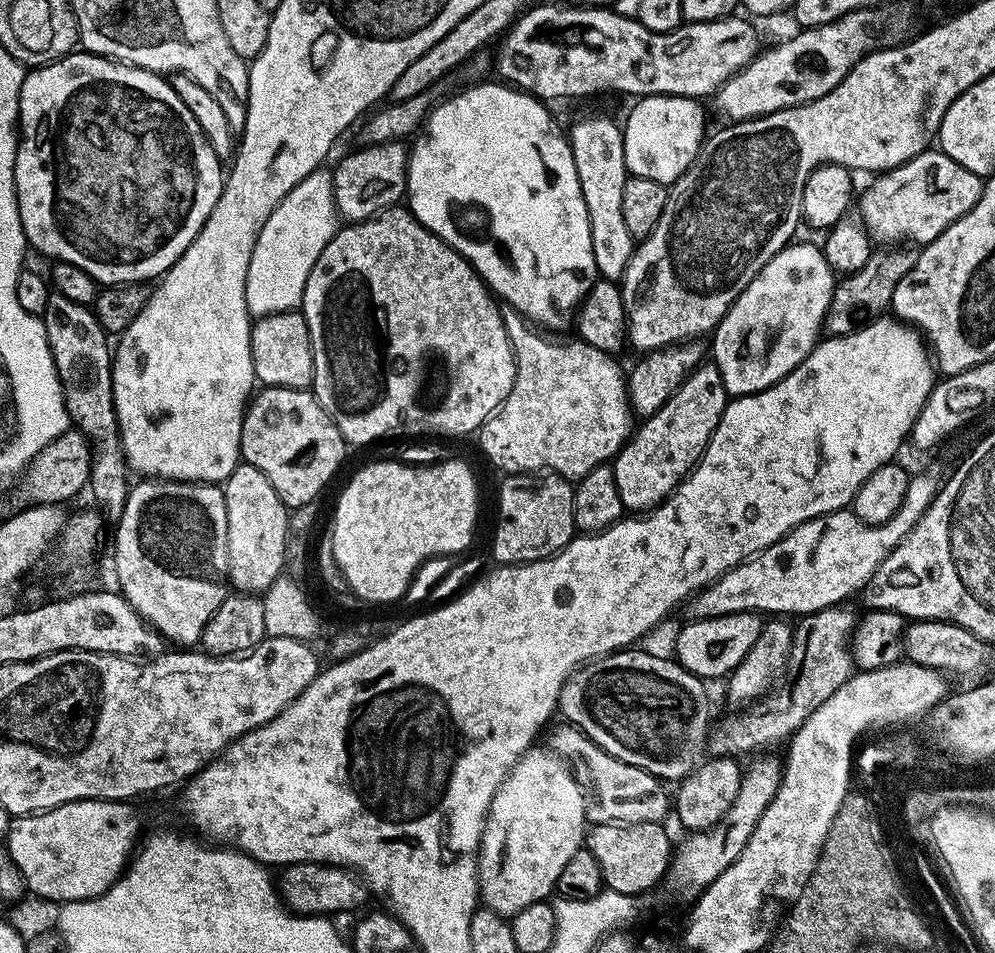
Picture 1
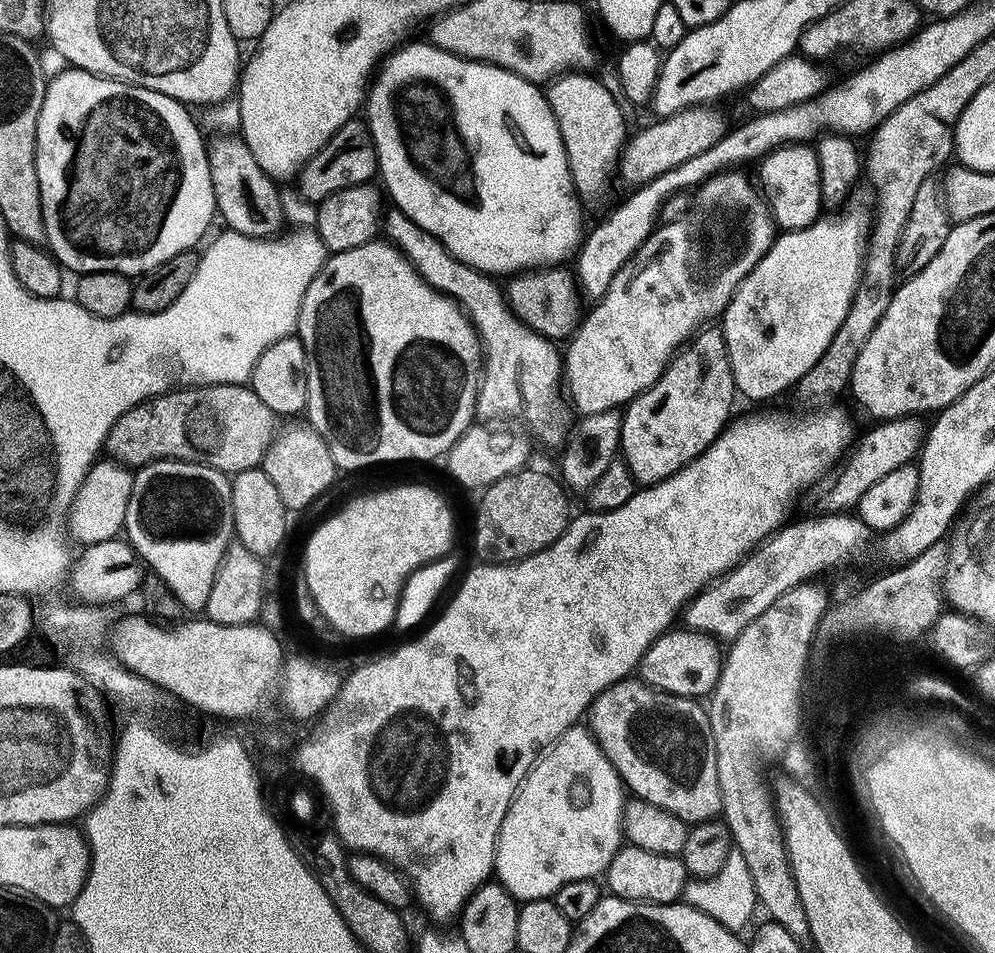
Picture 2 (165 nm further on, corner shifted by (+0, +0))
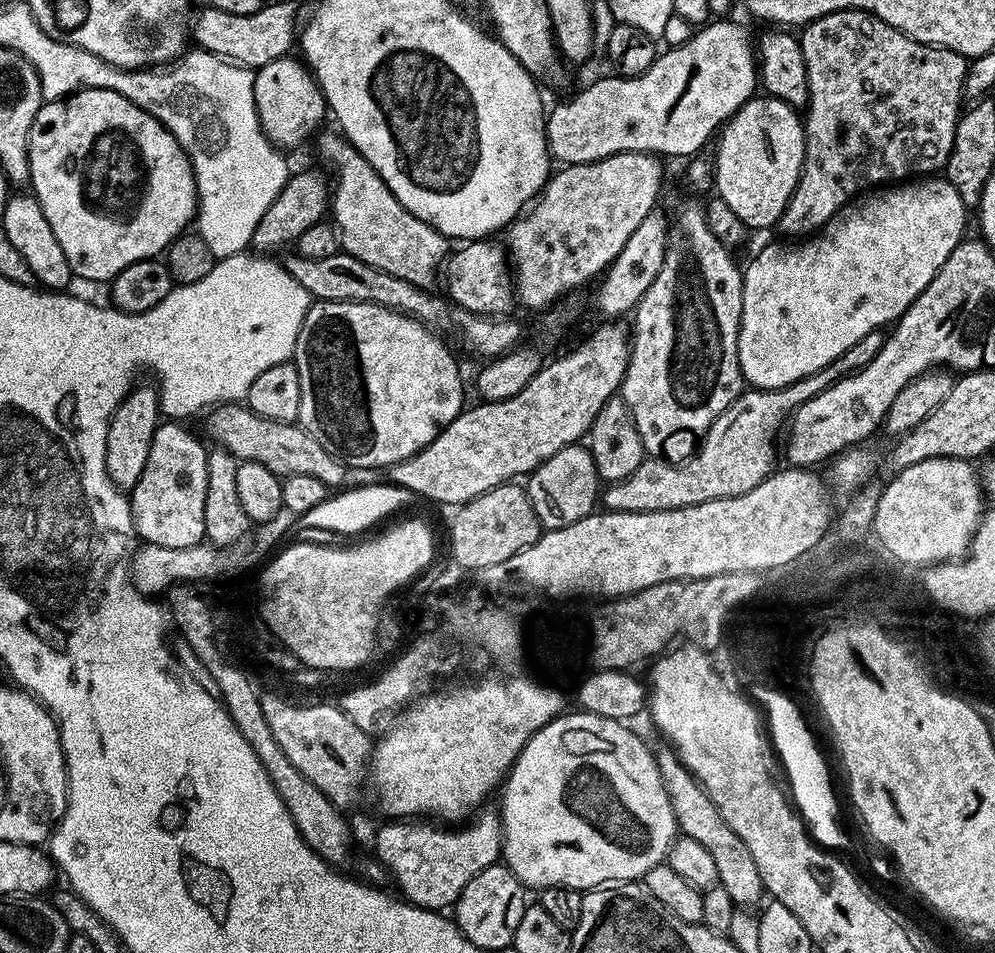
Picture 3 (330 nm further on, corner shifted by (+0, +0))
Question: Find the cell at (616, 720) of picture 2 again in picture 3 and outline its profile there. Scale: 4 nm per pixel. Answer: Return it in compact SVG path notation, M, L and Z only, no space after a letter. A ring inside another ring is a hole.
M657 751L655 757L676 815L677 829L683 835L694 838L694 842L699 842L710 853L710 858L714 858L714 866L718 866L718 882L726 890L726 894L730 894L737 909L755 909L765 899L766 893L758 874L758 866L754 866L754 858L750 855L750 850L746 850L746 842L742 842L742 838L738 838L738 834L734 834L734 830L726 826L726 818L718 814L718 806L710 802L706 790L692 777L691 770L678 759L675 752Z

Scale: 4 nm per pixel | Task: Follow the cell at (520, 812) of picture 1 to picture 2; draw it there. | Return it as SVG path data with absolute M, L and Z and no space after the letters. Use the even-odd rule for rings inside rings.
M584 726L567 728L537 759L508 807L500 832L496 835L494 876L518 902L546 900L566 882L590 880L607 873L608 864L624 840L626 789L591 731Z

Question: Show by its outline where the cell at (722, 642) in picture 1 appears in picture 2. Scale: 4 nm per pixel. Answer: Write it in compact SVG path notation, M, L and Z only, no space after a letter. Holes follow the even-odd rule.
M689 628L678 629L669 629L648 648L640 659L639 679L676 696L707 697L713 692L722 669L722 648L720 650L719 641L711 635Z

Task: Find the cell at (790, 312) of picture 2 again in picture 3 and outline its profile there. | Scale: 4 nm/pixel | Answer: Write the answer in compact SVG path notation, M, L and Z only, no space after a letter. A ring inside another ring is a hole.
M920 178L915 182L905 183L903 186L892 186L887 190L877 191L875 194L865 195L859 203L849 207L843 215L833 220L819 234L813 235L803 242L793 243L796 244L793 248L788 244L766 245L749 262L748 268L746 264L742 272L744 285L742 286L742 314L738 330L738 362L745 381L753 389L763 390L765 388L785 388L796 380L815 377L815 372L830 367L843 352L850 351L859 340L866 339L875 328L880 328L883 324L888 323L891 325L899 320L900 316L930 286L941 266L950 258L950 254L959 246L960 241L965 239L964 227L968 224L968 212L964 209L964 204L966 204L965 197L960 195L960 191L947 178Z

